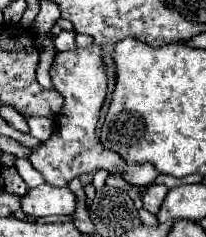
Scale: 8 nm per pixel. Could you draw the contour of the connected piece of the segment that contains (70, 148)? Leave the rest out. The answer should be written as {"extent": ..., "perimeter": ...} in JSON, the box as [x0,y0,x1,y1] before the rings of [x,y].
{"extent":[29,44,159,186],"perimeter":[[[91,44],[87,48],[71,48],[67,52],[59,52],[51,66],[51,80],[65,102],[61,112],[55,116],[55,130],[51,138],[35,146],[29,156],[29,162],[33,164],[35,170],[39,170],[45,176],[47,184],[67,186],[69,180],[95,170],[107,170],[109,174],[121,176],[133,186],[153,184],[155,178],[159,176],[153,164],[133,164],[133,166],[127,164],[119,154],[105,150],[95,134],[99,110],[107,94],[107,74],[101,62],[101,48]]]}

